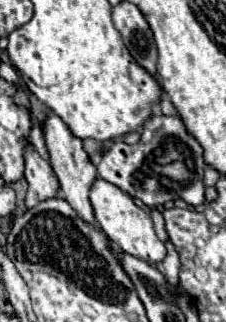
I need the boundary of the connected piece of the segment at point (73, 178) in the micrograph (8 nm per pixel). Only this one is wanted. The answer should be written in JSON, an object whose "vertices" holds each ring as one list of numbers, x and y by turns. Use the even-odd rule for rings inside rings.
{"vertices":[[48,111,46,119,44,119,44,141,46,141,48,153,50,153,50,165,62,187,62,197,70,203,70,207,78,213,78,217,82,221,96,227,98,221,94,219,94,209,90,203,90,189,96,179,96,167,90,163,86,151,82,149,82,141,78,137,74,137,72,131,64,125,64,121,58,115,54,115,52,111]]}

